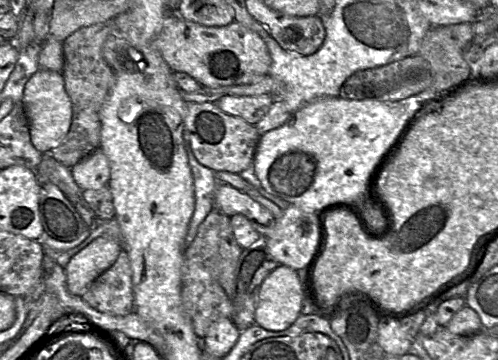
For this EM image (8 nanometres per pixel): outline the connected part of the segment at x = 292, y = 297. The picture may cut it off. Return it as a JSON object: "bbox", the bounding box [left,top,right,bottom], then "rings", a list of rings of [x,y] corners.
{"bbox":[255,265,306,331],"rings":[[[279,265],[261,284],[255,324],[269,331],[283,331],[300,316],[306,289],[298,272]]]}

